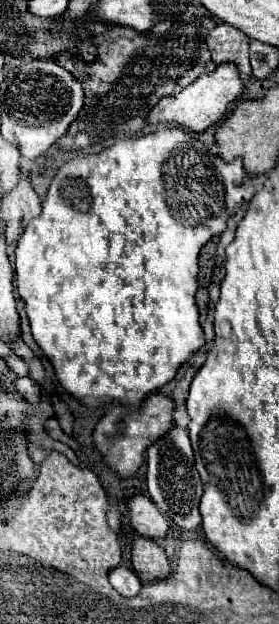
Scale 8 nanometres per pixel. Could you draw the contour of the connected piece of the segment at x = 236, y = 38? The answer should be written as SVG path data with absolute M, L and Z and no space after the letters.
M219 23L205 33L205 43L215 63L233 63L243 79L251 77L249 37L245 33L235 27L227 27L227 23Z

